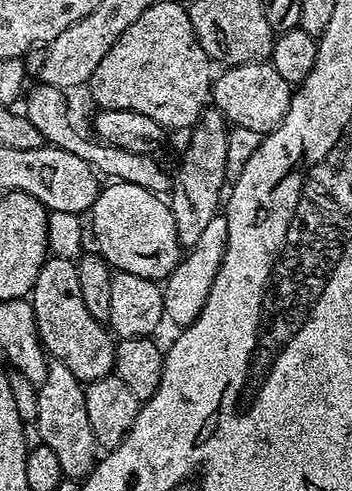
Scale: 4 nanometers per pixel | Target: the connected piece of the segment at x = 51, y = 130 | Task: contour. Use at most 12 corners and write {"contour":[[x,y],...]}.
{"contour":[[30,85],[23,113],[48,145],[102,177],[162,196],[172,175],[156,157],[81,136],[66,93]]}

